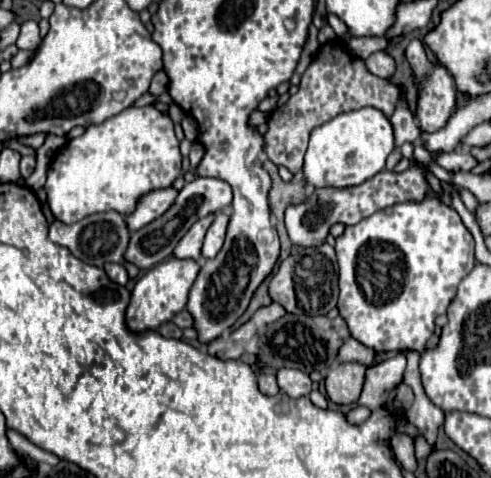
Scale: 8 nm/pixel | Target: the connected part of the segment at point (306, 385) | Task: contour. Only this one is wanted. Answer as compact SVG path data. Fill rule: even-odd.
M281 368L277 372L277 384L281 392L285 392L291 398L309 396L311 392L311 378L305 372L293 370L293 368Z

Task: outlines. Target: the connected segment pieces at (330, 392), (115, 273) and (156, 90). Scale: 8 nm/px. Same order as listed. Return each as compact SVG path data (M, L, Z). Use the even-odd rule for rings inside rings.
M337 364L325 378L327 396L339 406L351 406L357 402L363 386L365 366L363 364Z
M111 262L111 264L105 264L103 268L105 268L105 272L109 274L109 278L113 278L113 282L117 282L117 284L121 284L121 286L127 284L129 274L127 274L127 270L125 270L123 264L115 264L115 262Z
M159 70L159 72L153 76L153 80L151 80L149 92L153 92L153 94L163 94L165 90L167 90L167 76L165 76L163 70Z

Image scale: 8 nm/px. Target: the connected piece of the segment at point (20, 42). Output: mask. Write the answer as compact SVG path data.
M29 20L29 22L21 24L21 34L17 38L17 46L21 50L37 50L39 44L41 44L41 36L39 36L37 22Z

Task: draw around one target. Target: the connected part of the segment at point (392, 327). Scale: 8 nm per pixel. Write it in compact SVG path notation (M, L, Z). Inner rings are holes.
M425 198L425 202L397 204L361 220L355 226L347 226L345 234L337 238L335 252L339 260L339 314L345 318L351 336L363 346L375 352L399 352L405 348L425 350L425 342L431 338L435 318L445 314L457 284L475 266L473 236L463 226L459 214L437 198Z

